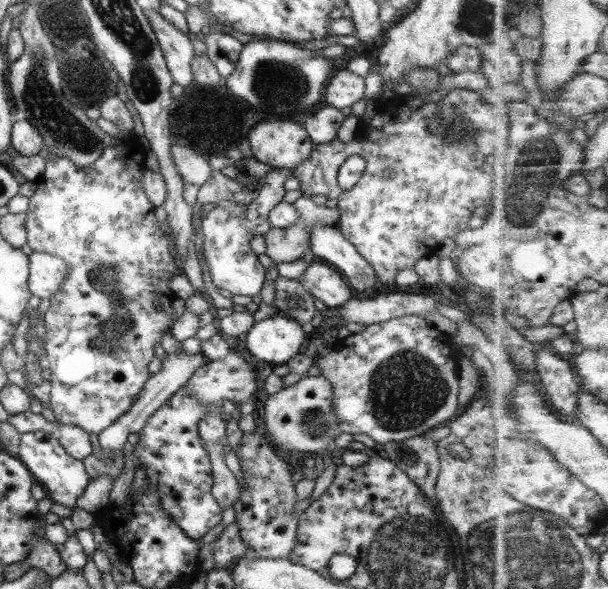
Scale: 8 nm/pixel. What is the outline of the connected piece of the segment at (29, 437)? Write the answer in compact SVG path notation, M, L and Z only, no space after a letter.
M31 431L20 435L16 458L31 473L53 503L61 504L65 509L73 510L75 500L87 487L88 479L82 460L67 455L57 441L56 435L47 431Z

